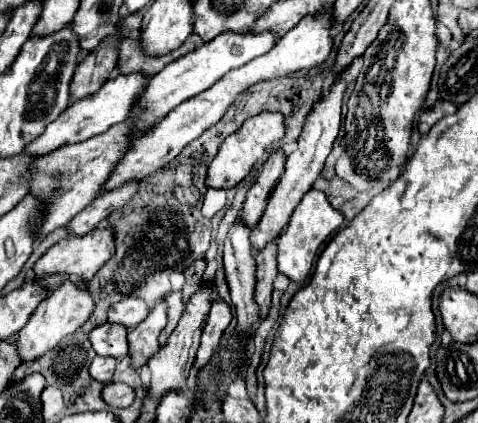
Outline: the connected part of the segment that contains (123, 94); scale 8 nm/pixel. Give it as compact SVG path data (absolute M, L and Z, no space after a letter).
M140 73L118 75L114 79L108 79L98 93L94 93L94 95L90 95L86 99L80 99L80 101L76 101L76 105L72 105L66 111L62 111L62 115L46 127L44 135L40 135L32 143L28 143L24 153L32 155L32 157L44 157L44 155L48 155L48 153L52 153L52 151L56 151L56 149L60 149L64 145L80 143L84 139L90 139L94 135L100 135L104 131L108 131L116 123L122 123L128 117L128 113L130 113L132 105L136 103L138 95L144 91L148 79L150 77L144 77Z

